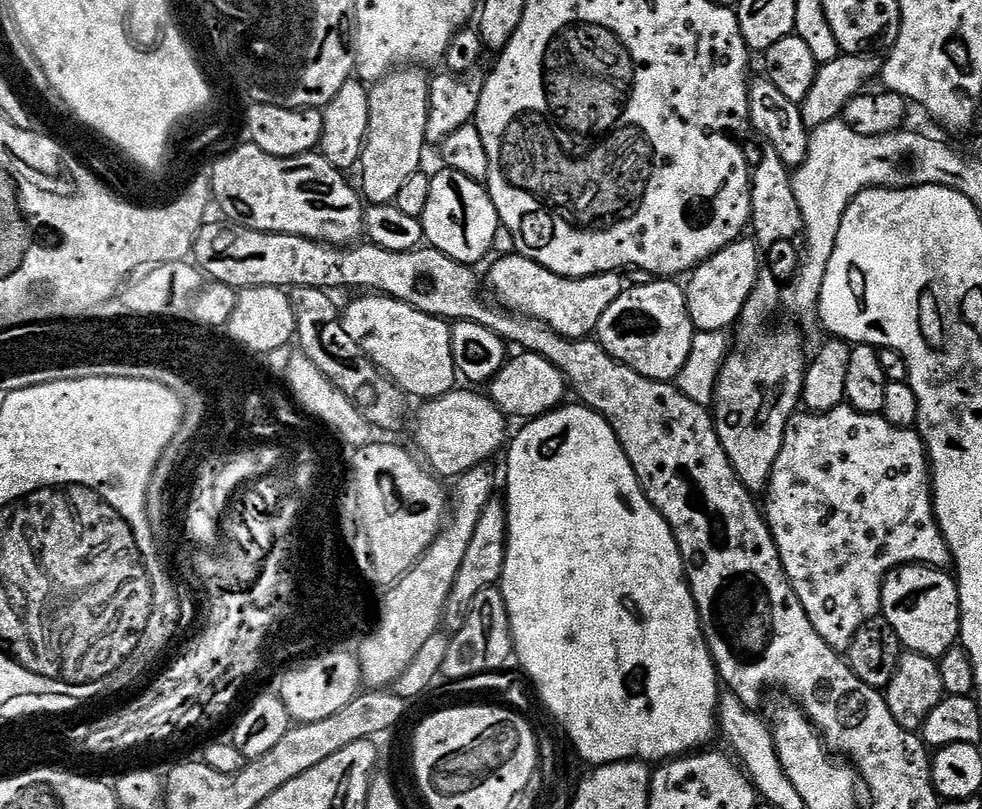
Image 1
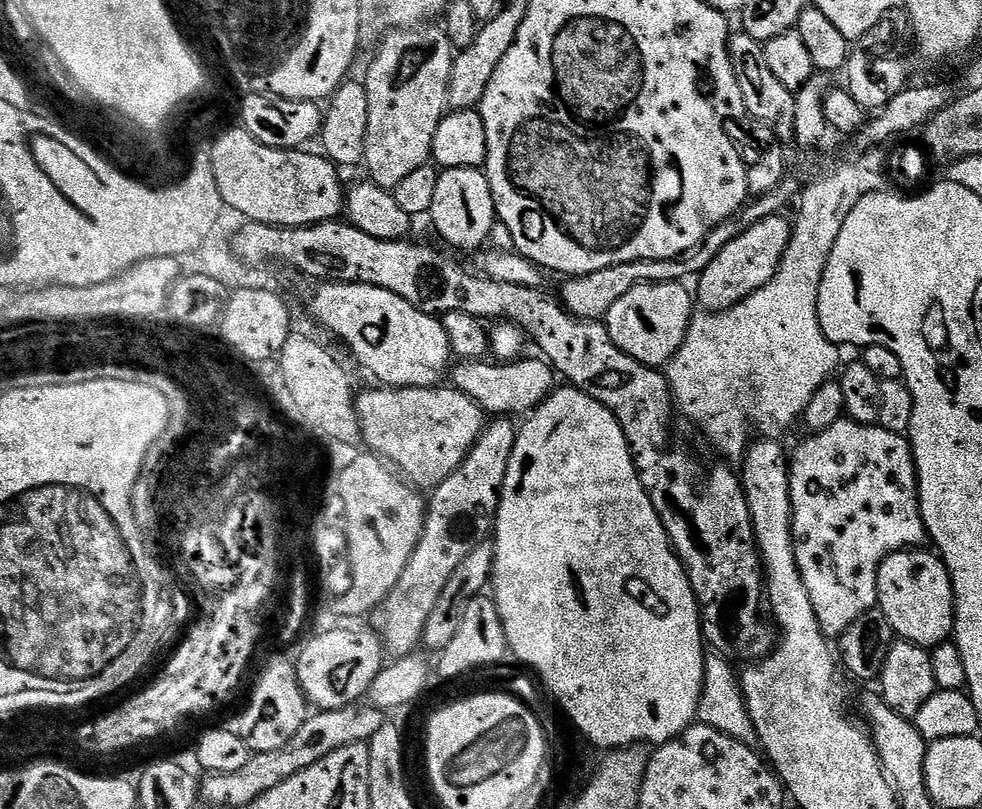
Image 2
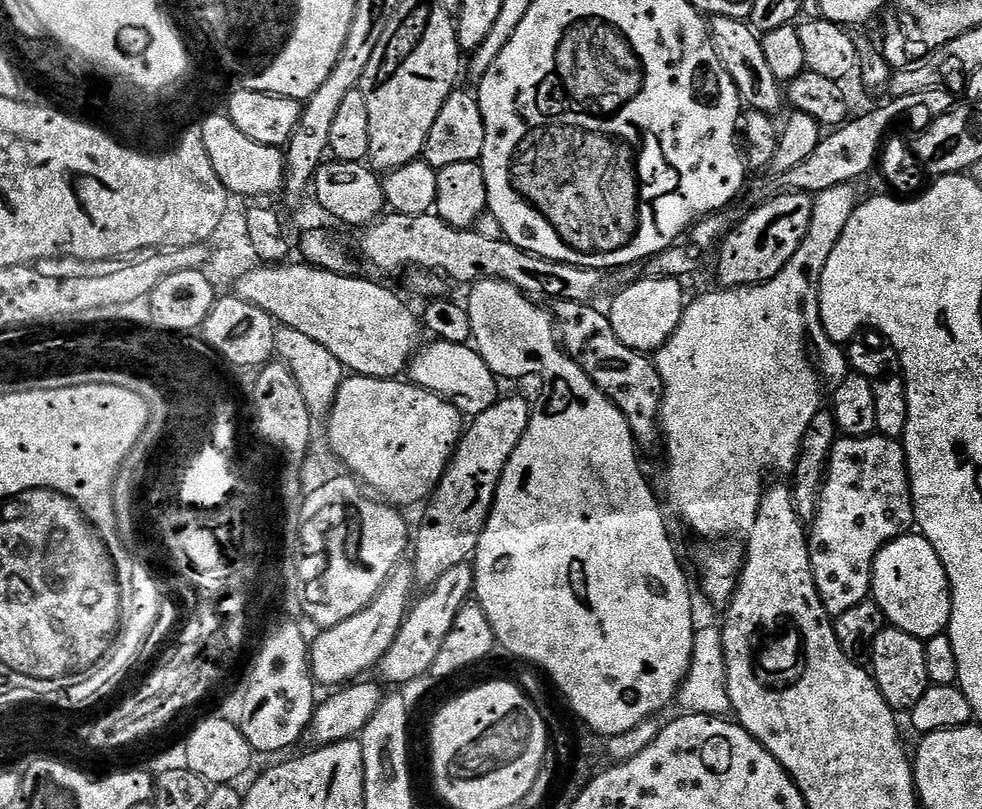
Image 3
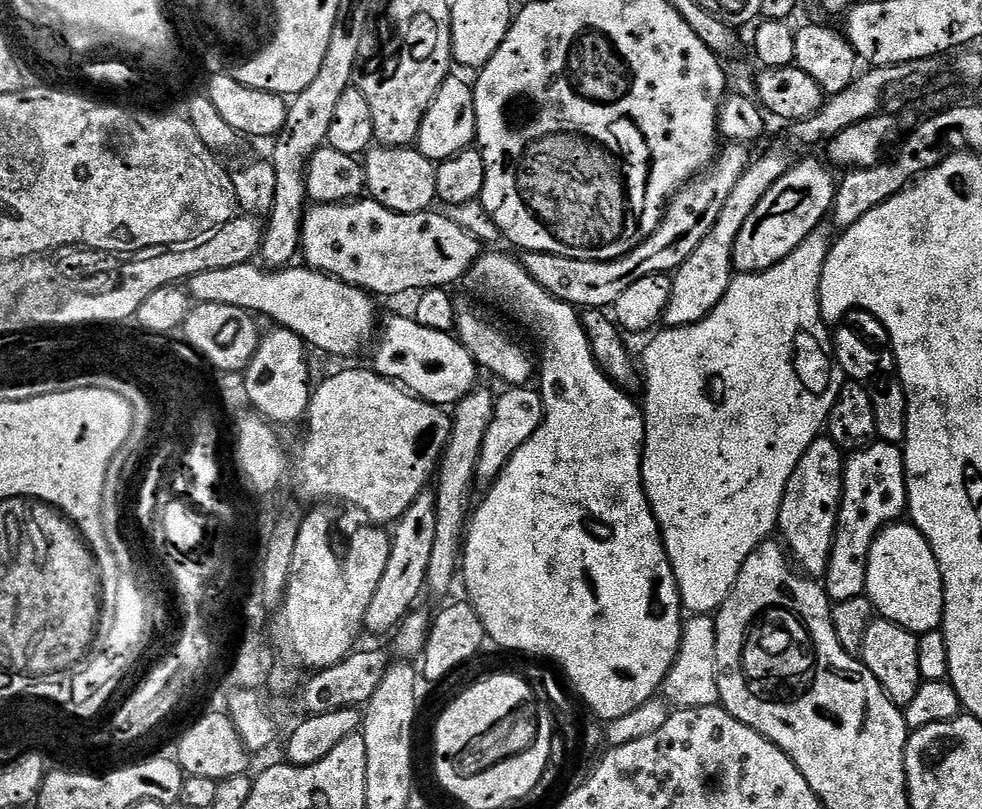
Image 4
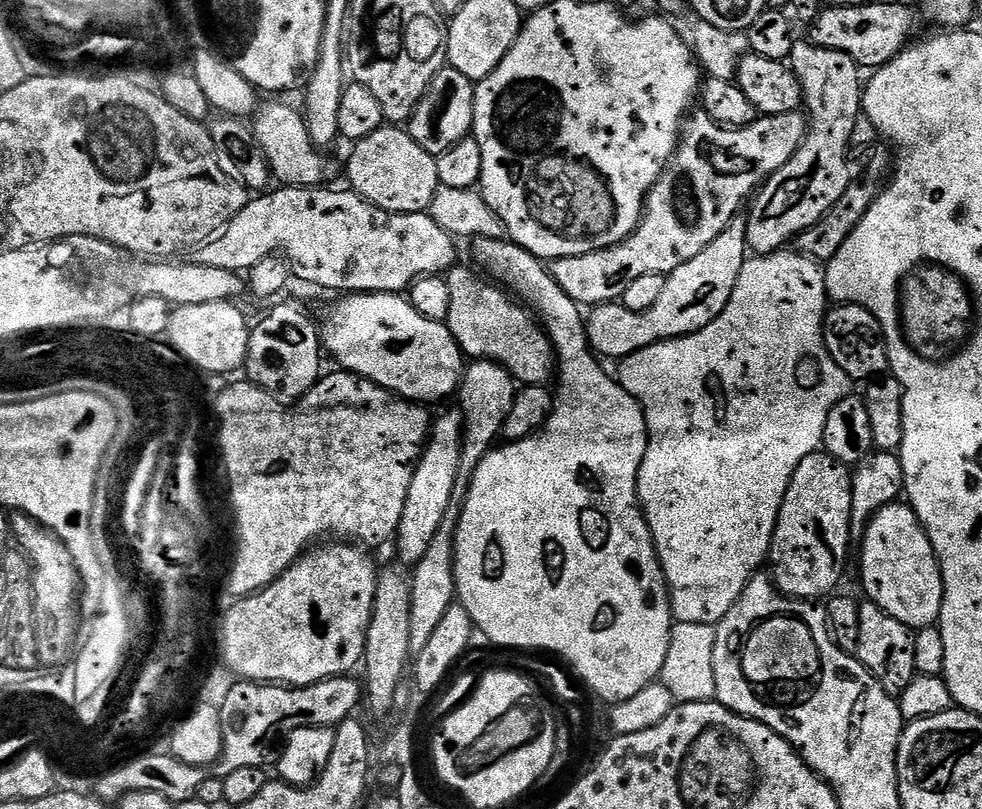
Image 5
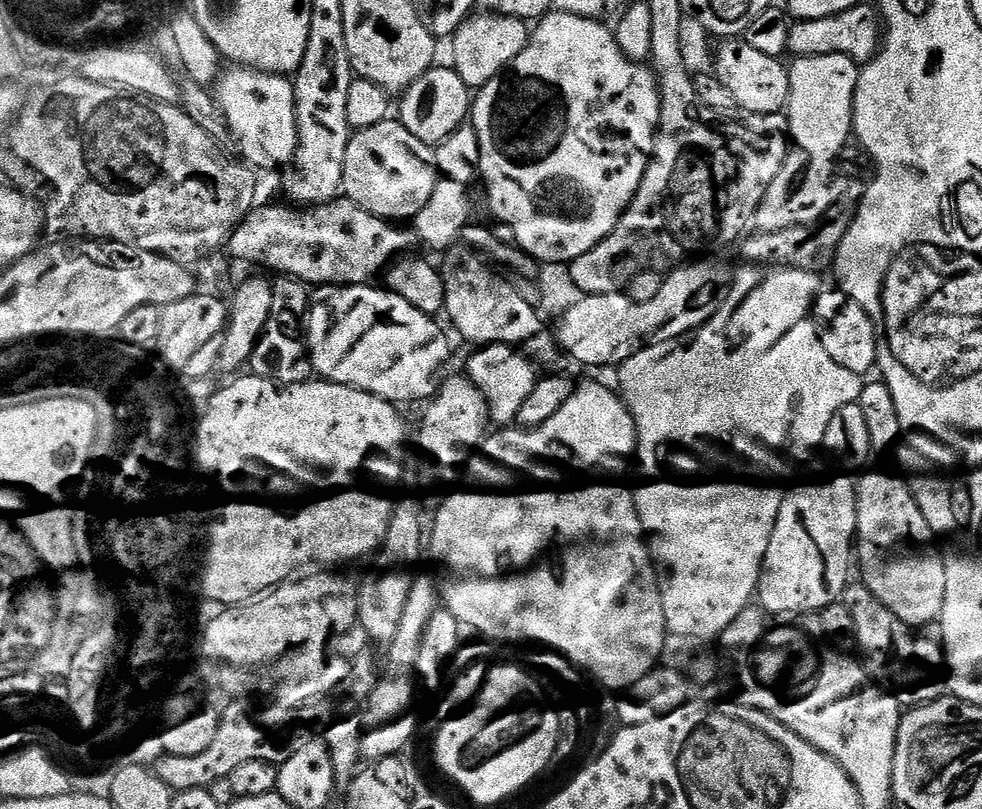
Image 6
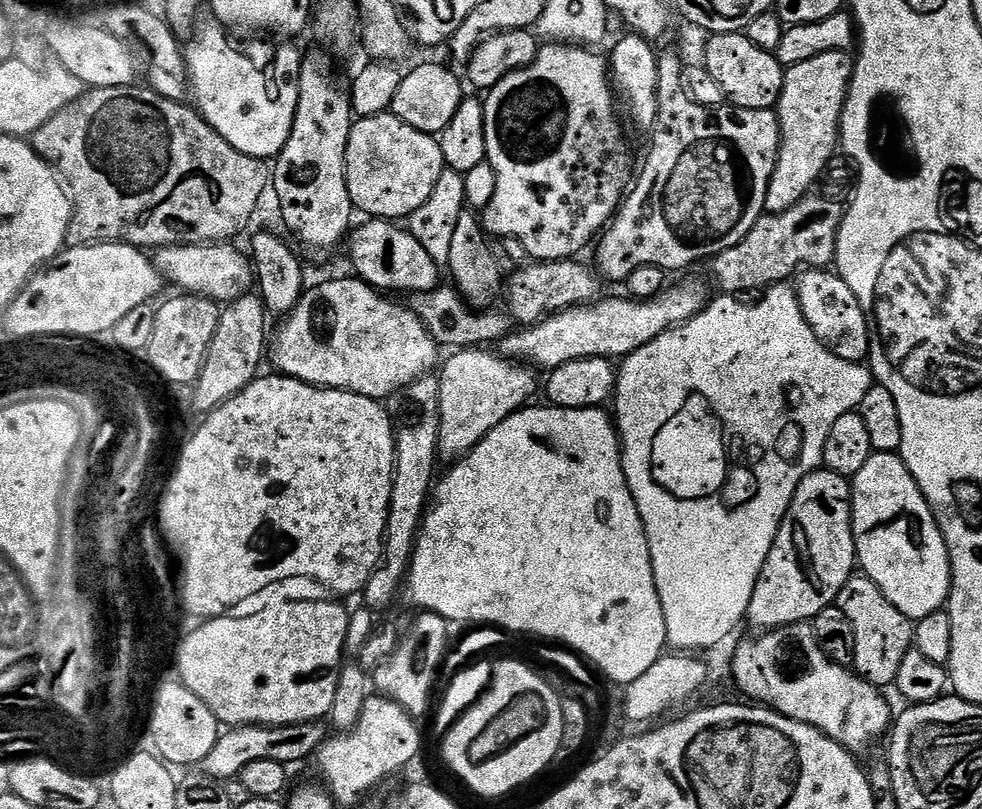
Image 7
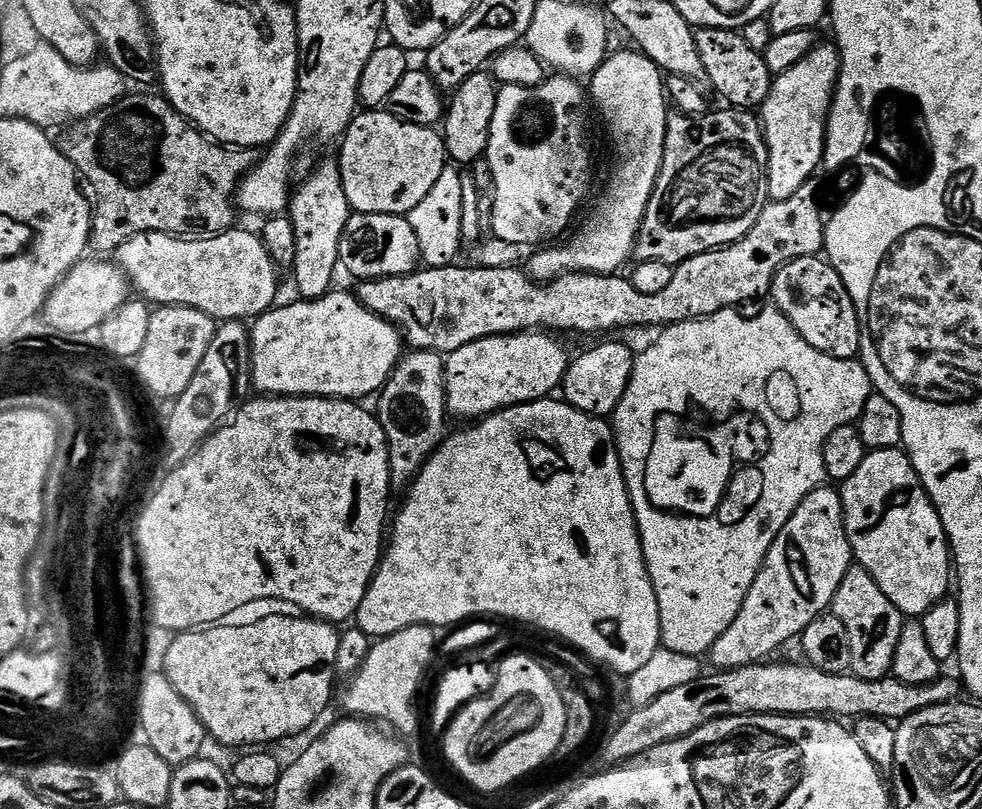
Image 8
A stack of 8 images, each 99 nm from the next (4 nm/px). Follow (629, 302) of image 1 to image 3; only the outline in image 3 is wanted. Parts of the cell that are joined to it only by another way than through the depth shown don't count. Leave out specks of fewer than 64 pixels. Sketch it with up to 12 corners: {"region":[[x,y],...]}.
{"region":[[676,278],[624,288],[607,309],[614,334],[655,353],[686,307]]}

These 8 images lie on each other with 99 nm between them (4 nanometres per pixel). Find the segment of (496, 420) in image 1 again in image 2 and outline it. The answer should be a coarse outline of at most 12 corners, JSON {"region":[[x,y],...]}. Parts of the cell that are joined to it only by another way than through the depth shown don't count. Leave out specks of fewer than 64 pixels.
{"region":[[454,386],[355,397],[363,443],[431,490],[486,413]]}

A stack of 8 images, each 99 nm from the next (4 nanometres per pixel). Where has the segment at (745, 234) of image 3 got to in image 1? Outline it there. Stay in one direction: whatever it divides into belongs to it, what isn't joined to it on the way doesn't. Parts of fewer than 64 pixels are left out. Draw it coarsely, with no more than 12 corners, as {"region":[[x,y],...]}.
{"region":[[741,238],[693,268],[684,294],[697,332],[724,332],[761,283]]}

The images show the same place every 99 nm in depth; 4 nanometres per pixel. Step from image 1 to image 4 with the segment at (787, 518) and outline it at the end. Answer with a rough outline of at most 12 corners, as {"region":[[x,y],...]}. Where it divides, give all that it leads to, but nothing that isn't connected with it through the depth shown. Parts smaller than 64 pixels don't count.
{"region":[[877,442],[844,462],[828,599],[866,592],[881,528],[905,515],[904,454]]}

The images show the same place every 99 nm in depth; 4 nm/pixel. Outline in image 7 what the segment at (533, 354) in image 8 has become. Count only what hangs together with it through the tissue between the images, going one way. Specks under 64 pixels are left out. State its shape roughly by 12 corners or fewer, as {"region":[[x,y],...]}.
{"region":[[483,347],[442,364],[448,462],[531,401],[537,373]]}

